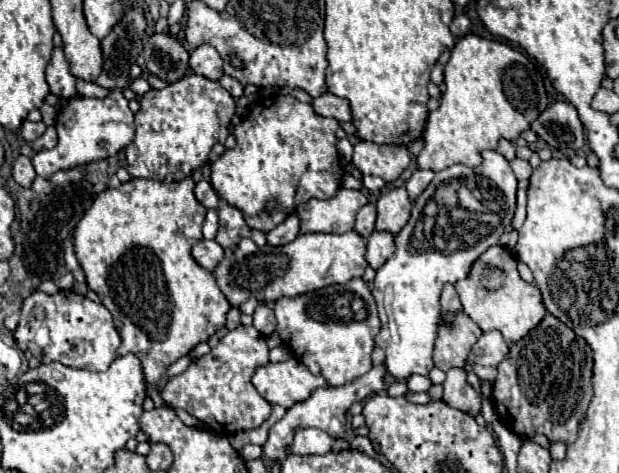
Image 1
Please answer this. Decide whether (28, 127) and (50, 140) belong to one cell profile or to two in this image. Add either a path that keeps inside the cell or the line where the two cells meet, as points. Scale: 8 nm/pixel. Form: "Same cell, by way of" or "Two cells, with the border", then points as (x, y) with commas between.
Two cells, with the border (31, 144), (36, 139), (38, 139), (38, 137), (41, 137), (46, 132), (47, 127)

